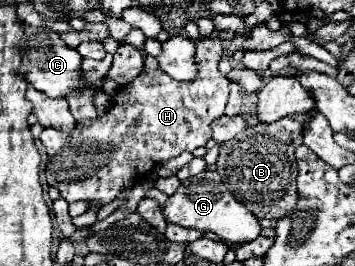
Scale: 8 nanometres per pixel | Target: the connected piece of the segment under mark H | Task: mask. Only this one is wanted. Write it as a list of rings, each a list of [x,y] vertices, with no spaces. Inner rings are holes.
[[[205,37],[205,39],[199,39],[199,41],[197,41],[197,47],[195,47],[195,63],[197,63],[197,77],[195,77],[195,79],[191,79],[191,81],[175,81],[175,79],[171,79],[167,73],[163,73],[161,69],[155,69],[155,71],[149,71],[149,73],[141,73],[141,75],[137,75],[131,83],[123,85],[123,87],[117,91],[117,95],[113,97],[111,109],[109,109],[103,117],[97,117],[95,121],[83,121],[83,123],[81,123],[81,129],[79,129],[77,133],[65,135],[65,133],[59,133],[59,131],[55,131],[55,129],[51,129],[51,127],[49,127],[49,129],[43,129],[41,135],[39,135],[39,139],[41,139],[41,143],[45,145],[45,151],[47,151],[47,155],[49,155],[49,161],[47,161],[47,167],[45,167],[45,179],[47,179],[47,183],[49,183],[51,187],[57,187],[57,189],[61,191],[61,197],[67,199],[69,203],[81,201],[81,199],[83,199],[83,201],[87,201],[89,205],[95,205],[95,203],[97,203],[97,205],[103,205],[103,203],[113,201],[113,199],[119,195],[119,191],[121,191],[123,185],[135,183],[137,179],[141,179],[143,175],[147,175],[149,171],[153,171],[159,163],[169,161],[169,159],[177,157],[177,155],[183,153],[183,151],[195,151],[197,147],[203,147],[203,145],[211,139],[211,123],[213,123],[217,117],[225,115],[225,105],[227,105],[227,97],[229,97],[229,85],[231,85],[231,81],[229,81],[227,77],[223,77],[223,75],[219,73],[219,69],[217,69],[217,63],[219,63],[219,59],[221,59],[221,53],[223,53],[223,41],[221,41],[219,37]]]

